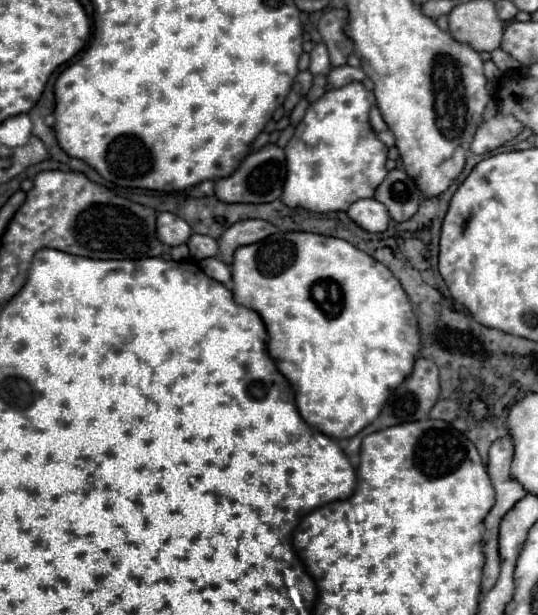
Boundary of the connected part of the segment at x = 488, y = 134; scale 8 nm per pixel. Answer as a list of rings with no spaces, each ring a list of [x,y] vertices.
[[[496,115],[496,117],[492,117],[490,121],[486,121],[484,125],[478,127],[474,141],[470,145],[470,151],[474,155],[490,153],[490,151],[498,149],[502,143],[514,139],[520,131],[522,131],[522,125],[514,117]]]

